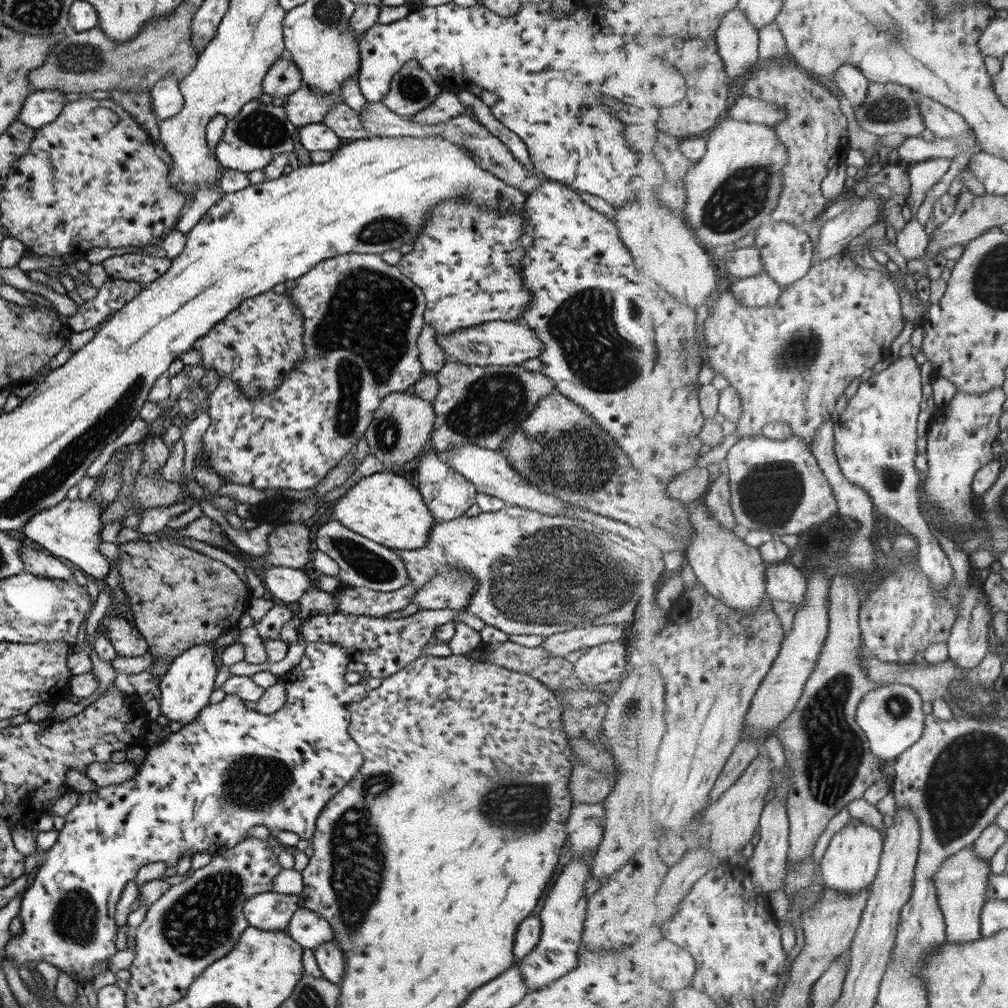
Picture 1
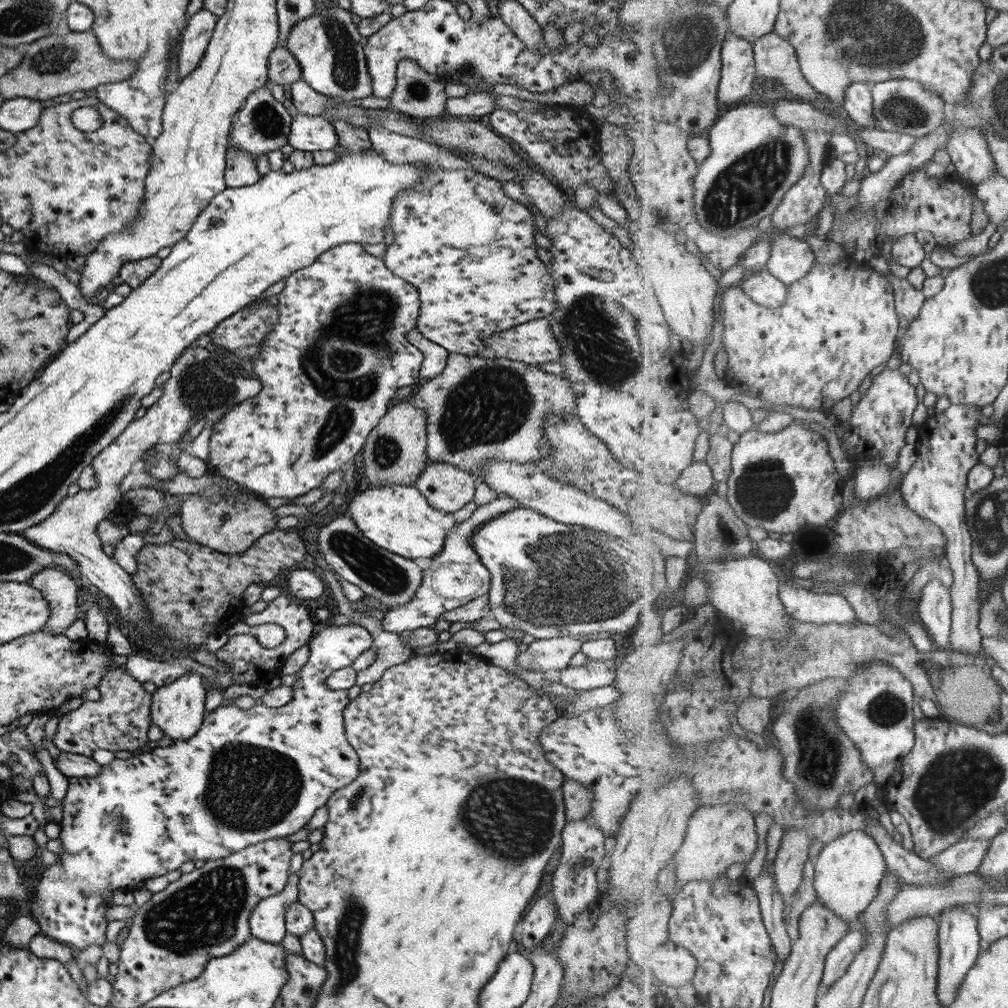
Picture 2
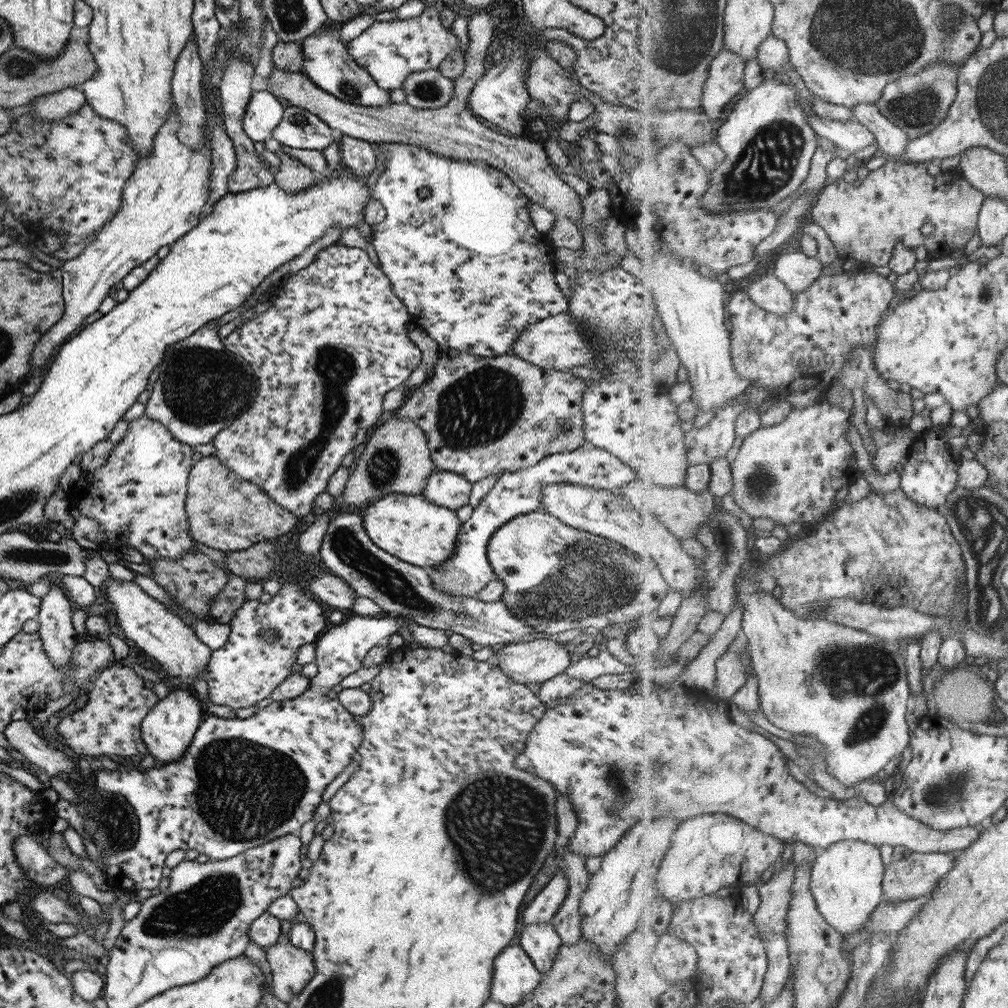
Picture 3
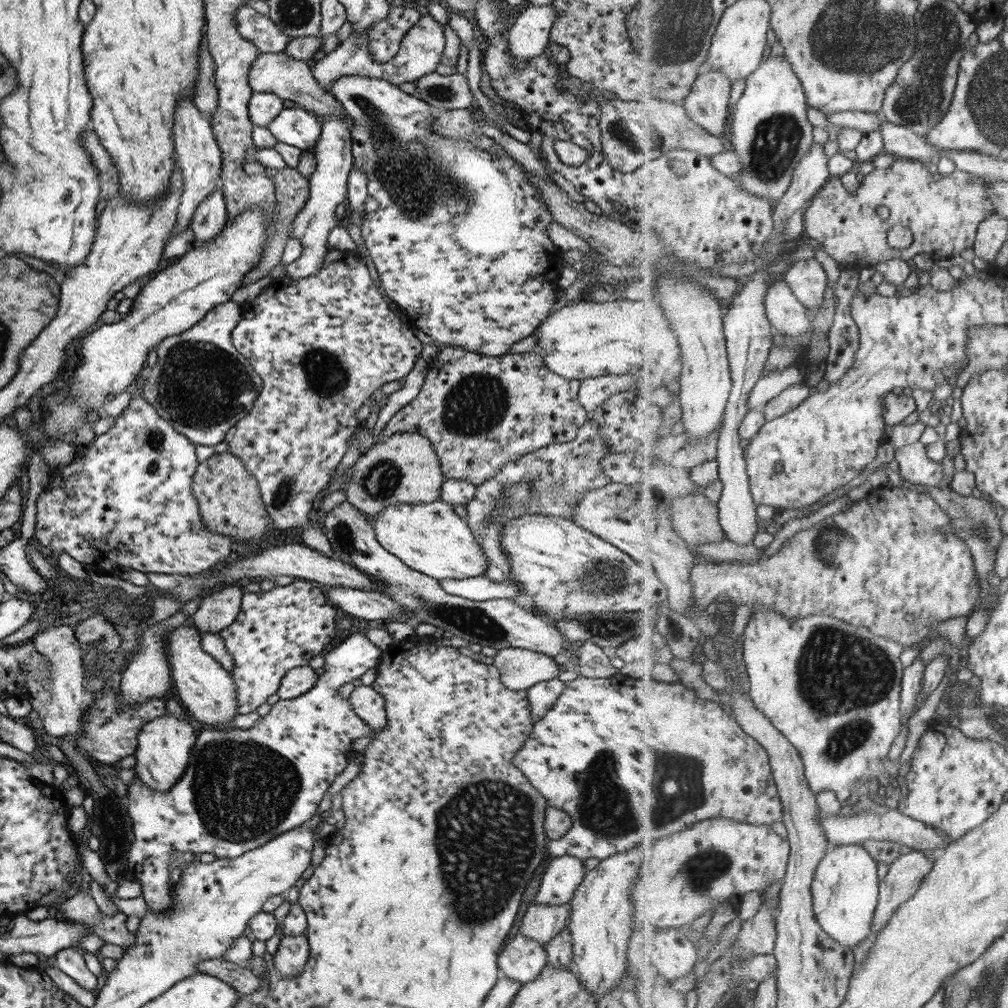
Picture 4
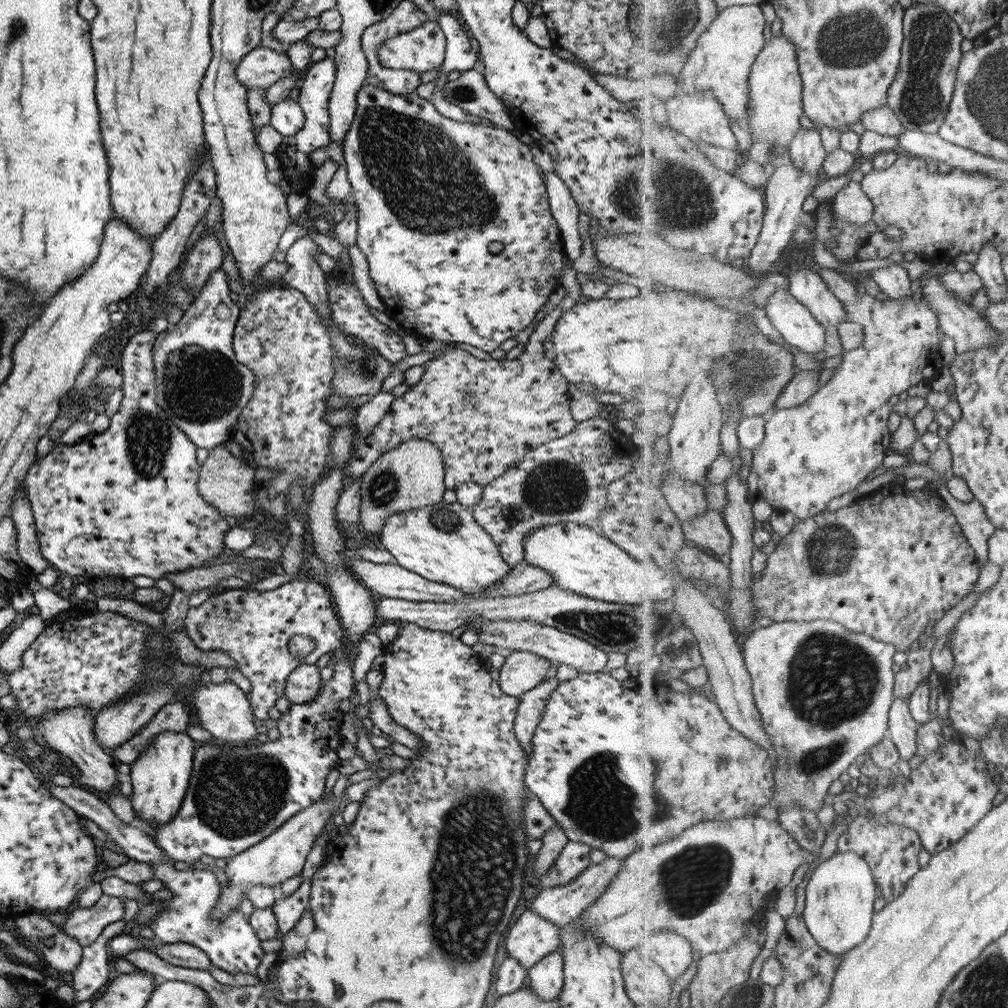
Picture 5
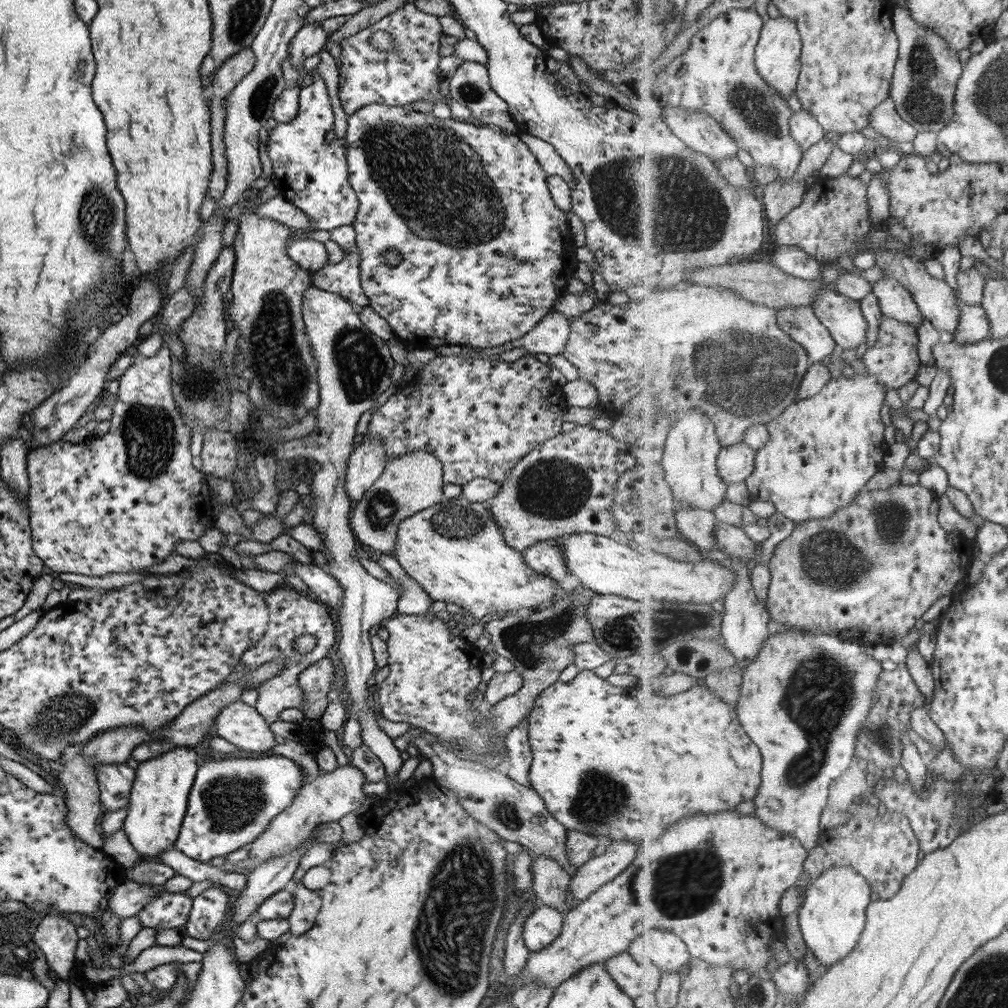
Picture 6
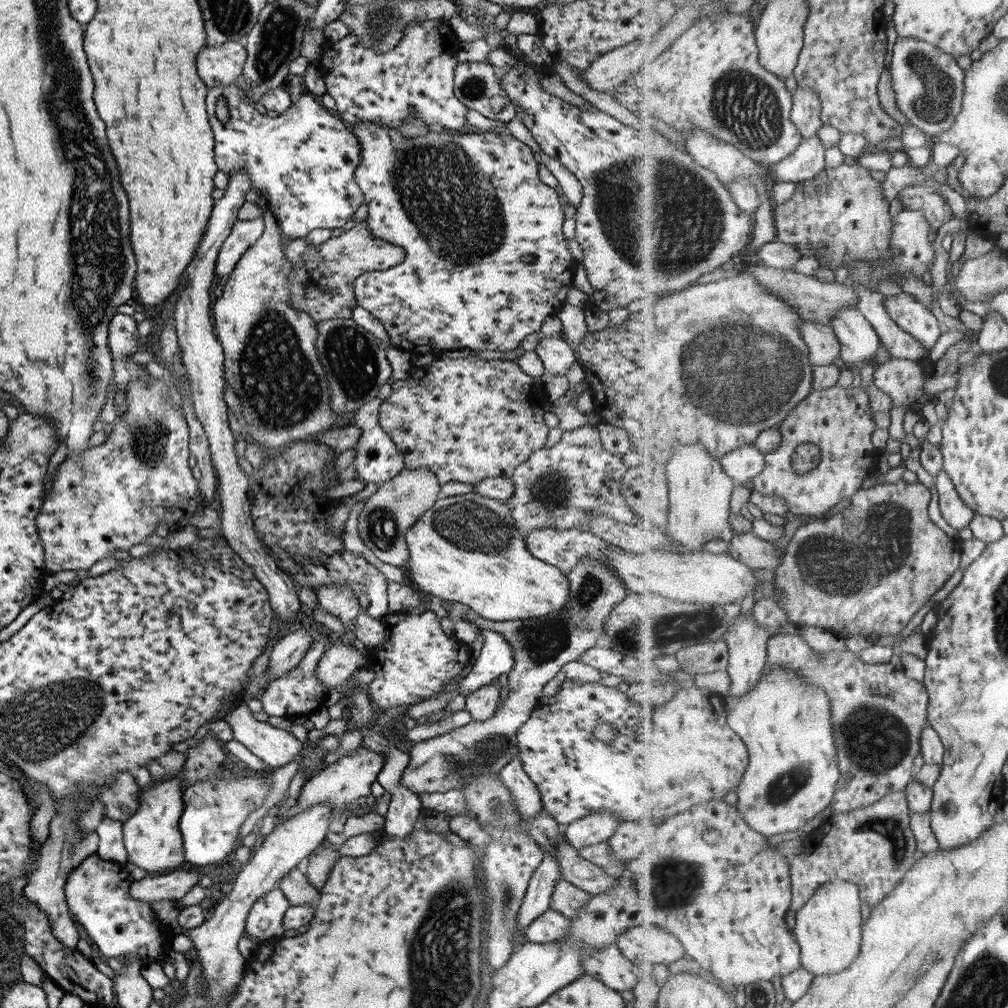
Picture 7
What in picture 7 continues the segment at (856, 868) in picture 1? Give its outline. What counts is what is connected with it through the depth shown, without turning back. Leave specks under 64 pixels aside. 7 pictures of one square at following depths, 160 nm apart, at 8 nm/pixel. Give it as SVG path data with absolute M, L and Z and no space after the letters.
M833 880L822 884L813 898L796 913L793 928L801 947L802 966L815 976L845 970L860 953L863 943L863 914L861 889L847 880Z

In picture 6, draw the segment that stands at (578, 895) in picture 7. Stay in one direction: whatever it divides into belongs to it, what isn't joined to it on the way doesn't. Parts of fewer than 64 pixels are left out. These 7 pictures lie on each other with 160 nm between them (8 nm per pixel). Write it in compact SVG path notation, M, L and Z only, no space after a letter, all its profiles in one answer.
M533 855L530 881L530 890L540 905L553 907L565 914L577 904L568 896L570 876L551 857Z

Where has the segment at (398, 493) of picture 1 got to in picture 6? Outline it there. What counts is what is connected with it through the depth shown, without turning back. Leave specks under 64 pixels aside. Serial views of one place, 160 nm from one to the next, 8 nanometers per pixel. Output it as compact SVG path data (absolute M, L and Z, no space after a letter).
M461 496L440 500L432 507L401 520L397 525L392 555L415 587L421 587L432 601L445 601L450 607L469 611L473 619L481 619L491 612L506 612L507 615L538 610L551 602L559 587L552 578L533 572L524 562L521 552L509 548L485 503L471 502Z

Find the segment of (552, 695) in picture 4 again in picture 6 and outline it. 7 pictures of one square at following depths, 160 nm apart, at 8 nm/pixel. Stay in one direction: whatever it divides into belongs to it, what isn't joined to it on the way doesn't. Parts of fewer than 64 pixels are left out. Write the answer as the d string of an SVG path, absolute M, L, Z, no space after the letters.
M521 719L509 732L505 733L505 750L507 752L507 768L506 776L511 780L531 788L528 786L527 774L531 765L531 750L527 742L527 719Z

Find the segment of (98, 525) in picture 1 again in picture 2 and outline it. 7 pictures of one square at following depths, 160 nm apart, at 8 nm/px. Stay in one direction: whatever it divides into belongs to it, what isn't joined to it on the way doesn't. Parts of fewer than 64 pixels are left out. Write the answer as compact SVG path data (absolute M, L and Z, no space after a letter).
M189 345L185 348L181 356L171 364L170 376L167 378L161 388L161 397L159 397L151 406L146 408L145 414L138 419L133 419L119 436L109 446L106 446L101 452L90 462L90 467L96 473L97 486L89 490L79 490L75 494L66 495L63 500L55 507L55 510L47 516L40 524L35 524L27 528L21 533L29 542L50 550L51 552L60 552L66 554L76 564L77 572L79 572L84 583L91 589L103 592L103 596L108 598L111 607L115 608L117 617L125 618L131 626L135 626L135 632L139 632L139 636L146 643L161 644L161 646L169 646L167 641L171 642L172 638L167 638L148 622L148 614L146 614L146 606L139 596L139 591L134 587L130 574L125 572L112 558L106 556L101 551L101 542L97 537L97 525L103 518L107 518L111 512L120 505L122 494L119 493L119 483L123 480L131 468L133 462L140 460L142 454L154 445L168 447L173 443L180 444L180 438L185 434L187 426L191 426L195 420L205 420L205 424L209 422L216 423L226 412L237 403L256 396L260 390L260 384L251 373L249 377L241 375L240 367L244 366L237 360L233 354L229 352L215 352L210 347L200 348Z

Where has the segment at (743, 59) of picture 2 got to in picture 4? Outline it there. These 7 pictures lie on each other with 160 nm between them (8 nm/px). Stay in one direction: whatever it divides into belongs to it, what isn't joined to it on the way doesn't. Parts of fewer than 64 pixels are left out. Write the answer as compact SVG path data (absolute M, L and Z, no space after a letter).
M705 69L693 85L683 106L690 117L715 136L723 136L731 106L731 82L724 73Z

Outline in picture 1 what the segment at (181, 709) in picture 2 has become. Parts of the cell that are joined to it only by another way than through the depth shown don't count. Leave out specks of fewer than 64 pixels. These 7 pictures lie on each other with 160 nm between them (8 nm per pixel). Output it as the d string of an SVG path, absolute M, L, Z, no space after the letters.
M203 641L193 645L176 656L167 667L165 674L158 680L158 688L155 690L159 704L160 714L165 715L169 721L177 721L183 725L193 722L198 712L209 702L209 696L213 692L213 679L219 669L217 662L219 651L213 647L213 641Z

